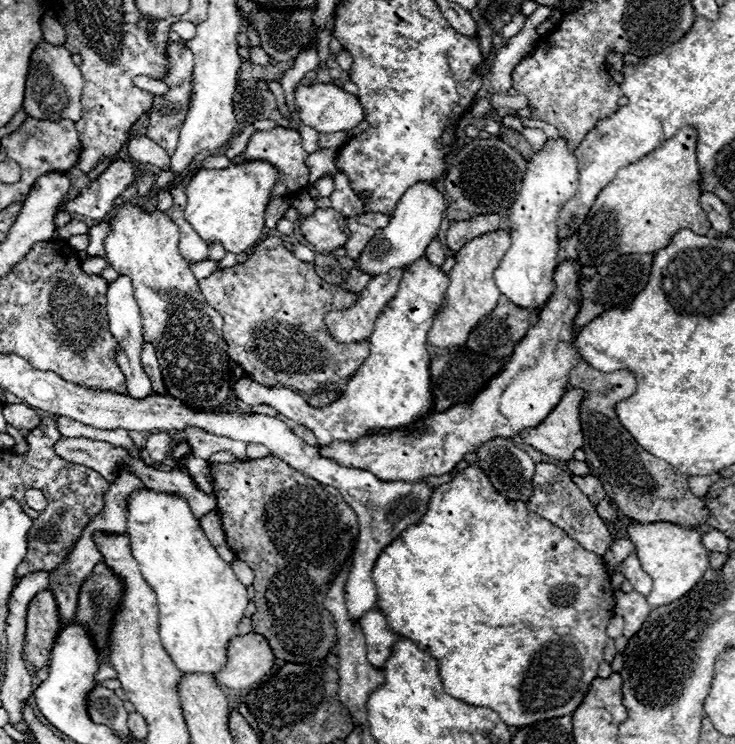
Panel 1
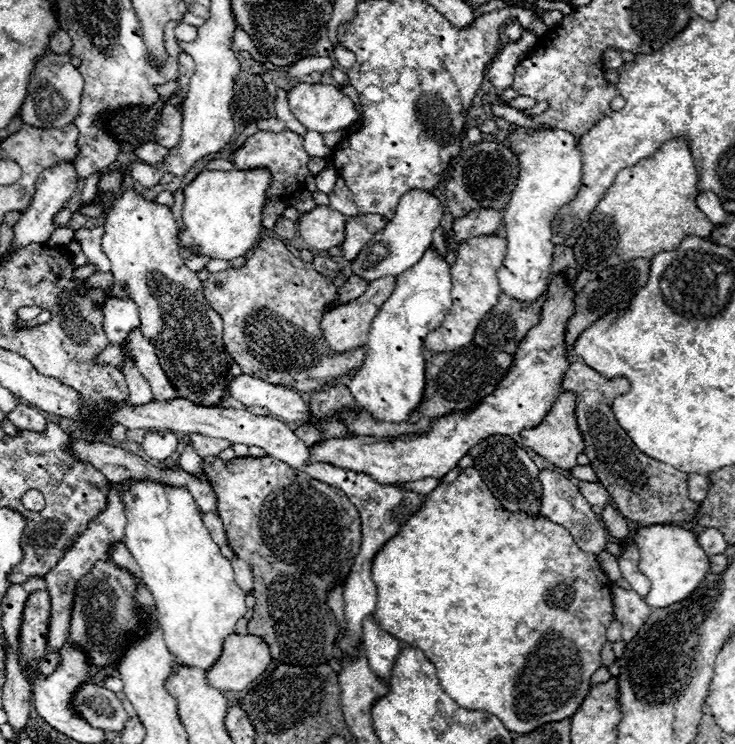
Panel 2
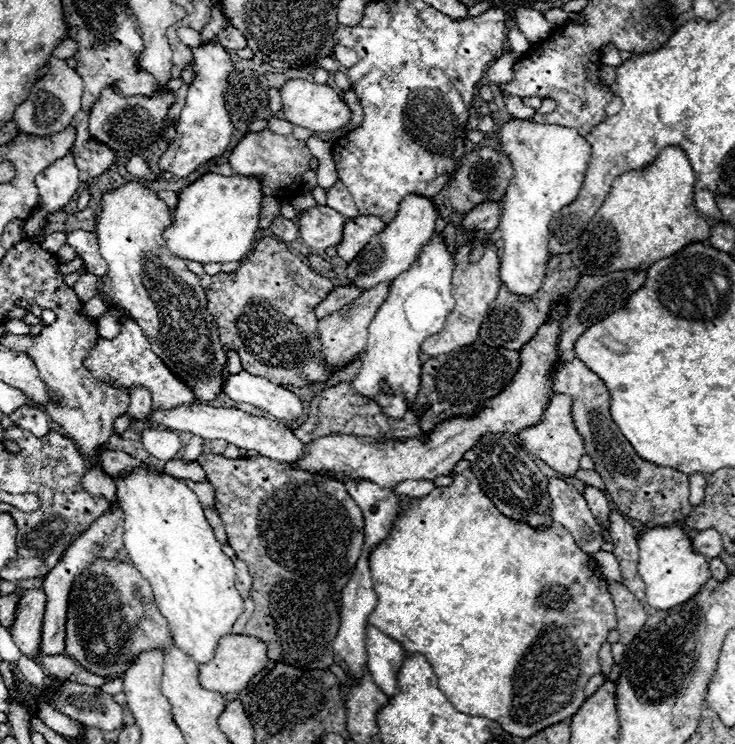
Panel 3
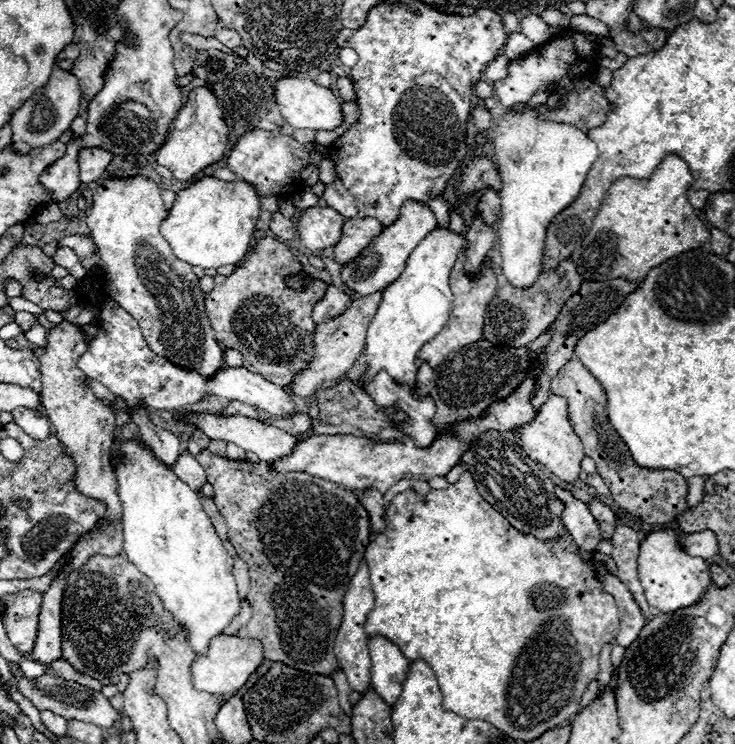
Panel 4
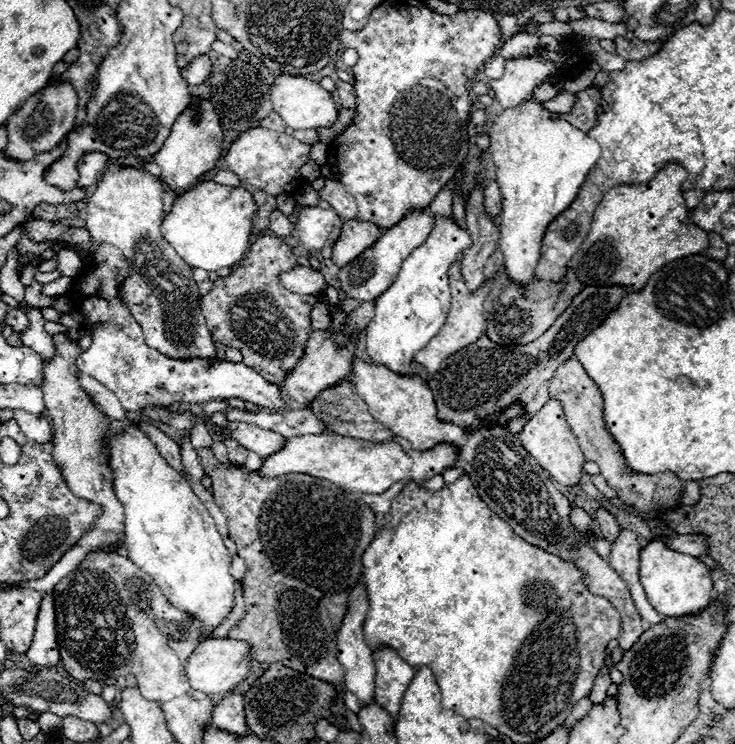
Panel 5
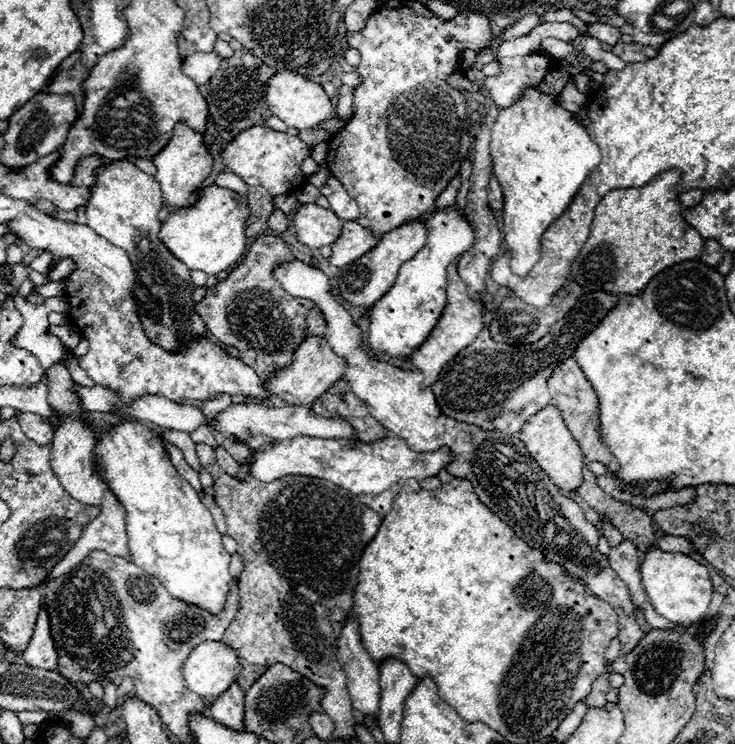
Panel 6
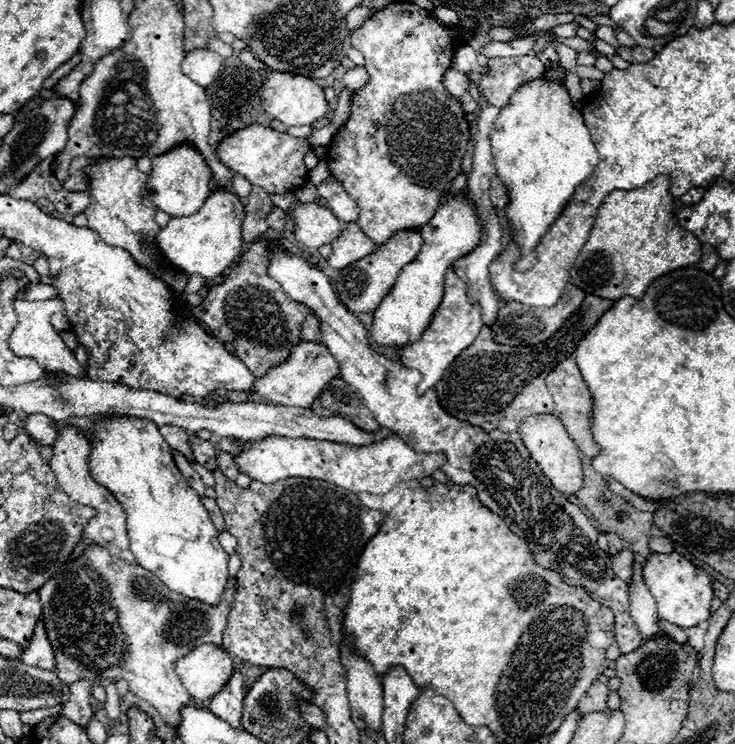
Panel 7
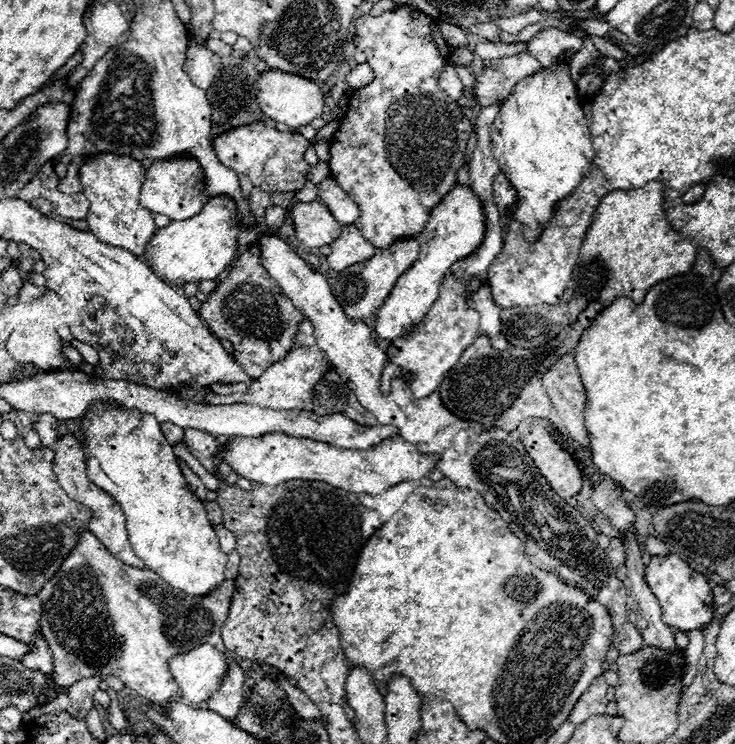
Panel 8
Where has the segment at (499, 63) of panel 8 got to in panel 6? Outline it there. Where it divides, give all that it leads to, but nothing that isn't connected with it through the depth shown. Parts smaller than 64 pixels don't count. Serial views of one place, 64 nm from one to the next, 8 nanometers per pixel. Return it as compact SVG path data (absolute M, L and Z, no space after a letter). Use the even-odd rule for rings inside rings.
M538 54L530 56L518 56L518 58L500 58L500 76L486 78L484 88L488 90L488 96L500 106L508 108L512 106L526 88L534 88L544 80L544 76L554 68L556 58Z

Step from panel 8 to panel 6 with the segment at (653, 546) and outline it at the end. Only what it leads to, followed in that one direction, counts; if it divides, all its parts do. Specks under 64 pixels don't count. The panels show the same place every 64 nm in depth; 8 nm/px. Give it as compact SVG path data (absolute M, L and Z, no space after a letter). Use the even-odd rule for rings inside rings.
M664 536L664 538L658 538L654 544L660 550L664 550L664 552L682 552L682 554L694 552L690 540L688 538L680 538L680 536Z

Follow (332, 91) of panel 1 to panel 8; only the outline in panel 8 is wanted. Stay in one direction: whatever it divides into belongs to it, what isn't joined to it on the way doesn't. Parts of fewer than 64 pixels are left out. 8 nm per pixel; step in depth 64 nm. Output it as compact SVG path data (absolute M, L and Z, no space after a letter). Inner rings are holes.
M268 70L264 74L260 74L258 80L258 104L260 110L270 116L276 122L282 122L290 128L296 126L306 126L312 120L320 118L324 112L324 94L320 90L320 86L314 80L302 78L302 76L294 76L294 74L286 74L280 70Z

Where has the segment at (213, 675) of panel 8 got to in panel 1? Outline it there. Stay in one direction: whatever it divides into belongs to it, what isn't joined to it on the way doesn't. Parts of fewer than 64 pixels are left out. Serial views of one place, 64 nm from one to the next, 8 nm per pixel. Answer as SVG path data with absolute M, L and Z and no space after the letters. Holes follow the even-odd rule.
M260 634L234 636L228 644L228 662L222 672L214 674L220 686L244 690L266 676L276 664L270 644Z

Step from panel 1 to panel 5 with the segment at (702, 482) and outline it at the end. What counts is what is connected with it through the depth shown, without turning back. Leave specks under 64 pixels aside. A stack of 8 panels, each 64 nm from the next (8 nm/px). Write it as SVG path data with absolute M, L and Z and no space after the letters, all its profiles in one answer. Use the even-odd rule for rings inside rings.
M692 480L692 482L684 482L684 494L682 494L682 502L688 506L698 504L700 500L700 482Z

